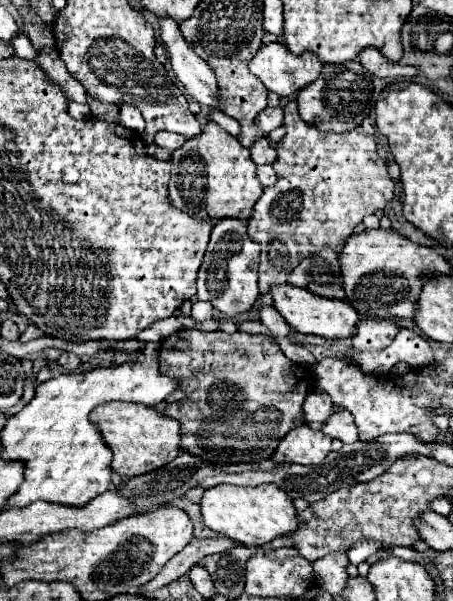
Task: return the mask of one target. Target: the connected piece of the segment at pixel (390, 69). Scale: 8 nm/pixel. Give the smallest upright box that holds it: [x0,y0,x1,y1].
[358,48,418,78]

